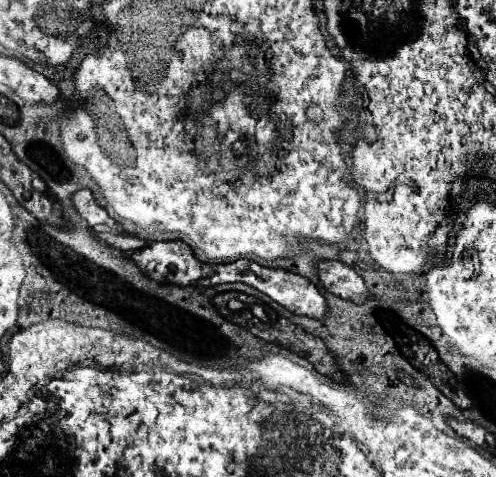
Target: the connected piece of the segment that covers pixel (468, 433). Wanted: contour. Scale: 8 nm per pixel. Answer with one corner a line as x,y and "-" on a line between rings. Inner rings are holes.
448,419
446,421
458,435
474,441
474,433
480,433
480,425
476,423
470,423
470,421
456,421
456,419

